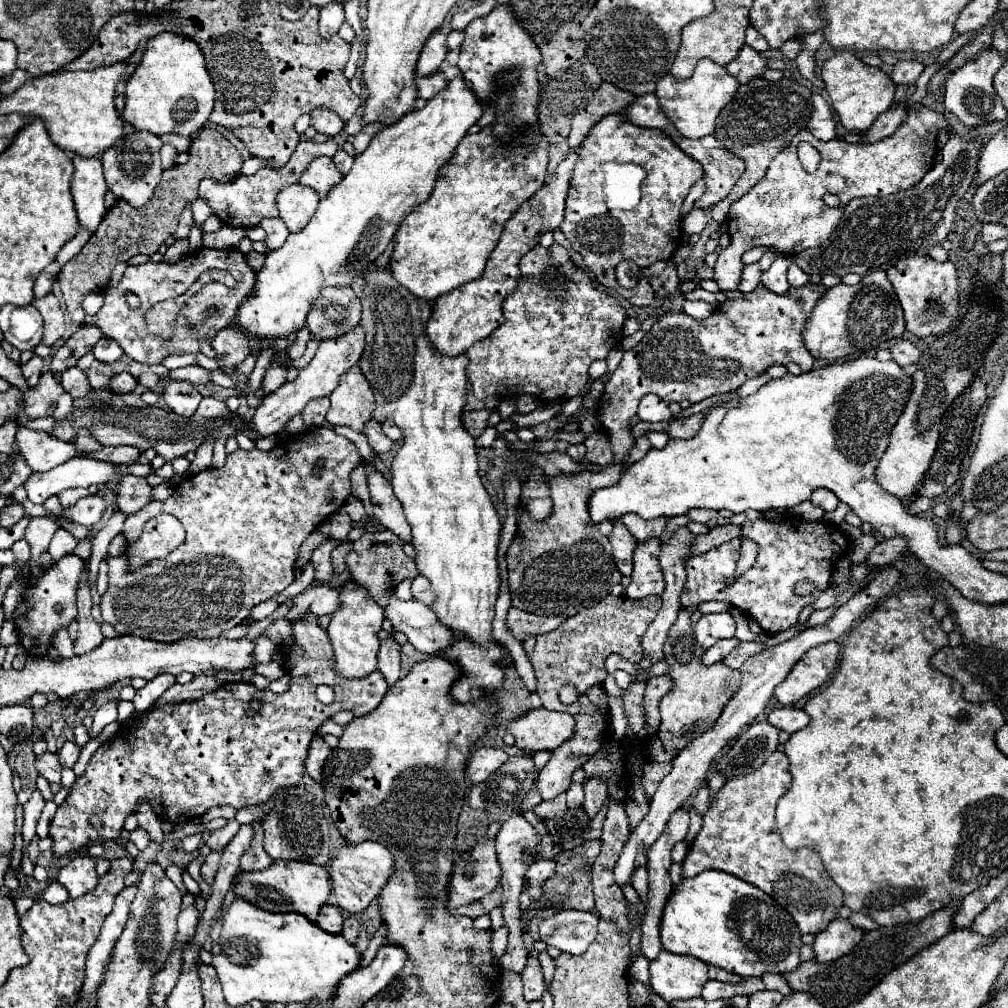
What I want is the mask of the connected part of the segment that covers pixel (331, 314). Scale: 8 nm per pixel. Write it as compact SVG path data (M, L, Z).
M327 287L307 315L307 327L315 339L343 337L361 321L361 299L351 287Z

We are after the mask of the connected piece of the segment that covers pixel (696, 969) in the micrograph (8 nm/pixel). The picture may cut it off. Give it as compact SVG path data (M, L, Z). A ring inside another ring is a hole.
M661 951L659 957L651 961L649 971L653 991L667 1003L699 997L709 979L707 963L695 957L673 955L669 951Z

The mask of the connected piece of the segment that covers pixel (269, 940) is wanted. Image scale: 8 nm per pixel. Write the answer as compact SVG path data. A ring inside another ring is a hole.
M235 899L223 917L221 937L213 941L211 965L217 969L225 1001L231 1007L253 999L263 1003L331 1005L337 999L339 981L359 969L361 953L343 935L323 931L299 913L267 913Z

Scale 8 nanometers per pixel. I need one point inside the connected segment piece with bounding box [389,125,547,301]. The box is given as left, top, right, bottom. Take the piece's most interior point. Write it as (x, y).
(443, 243)

